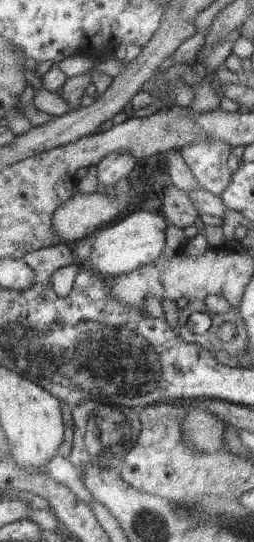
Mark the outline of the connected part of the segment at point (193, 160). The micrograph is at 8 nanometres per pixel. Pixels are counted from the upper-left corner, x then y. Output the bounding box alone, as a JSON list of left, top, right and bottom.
[179,138,233,196]

